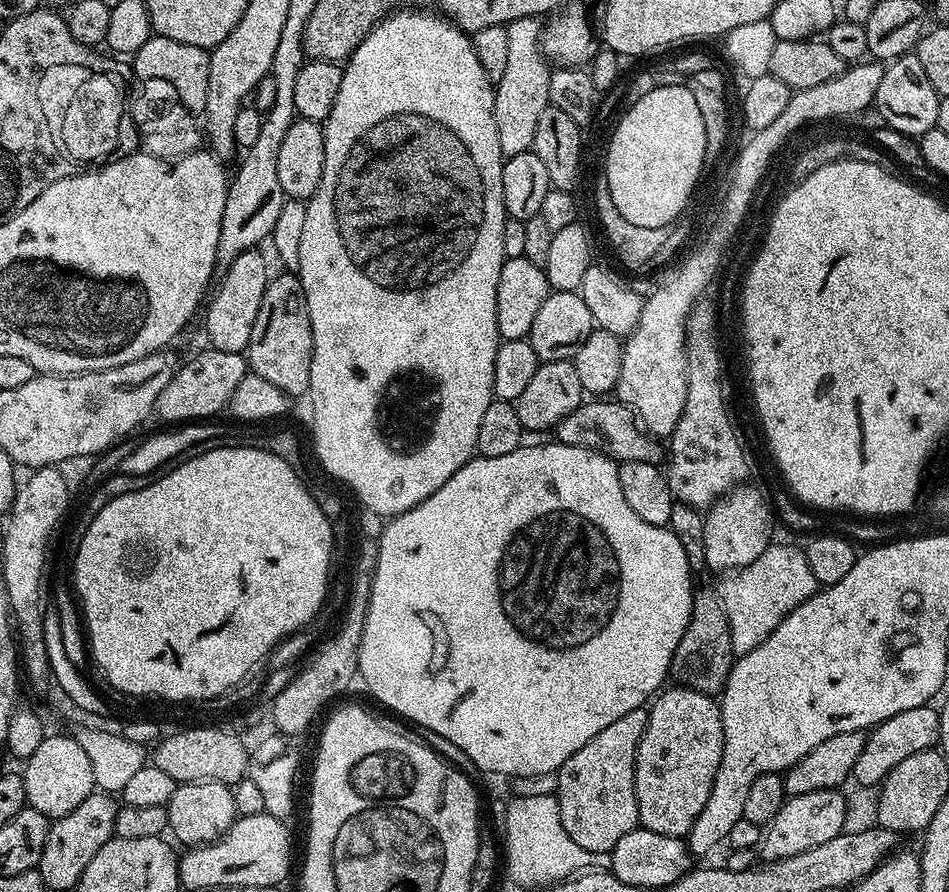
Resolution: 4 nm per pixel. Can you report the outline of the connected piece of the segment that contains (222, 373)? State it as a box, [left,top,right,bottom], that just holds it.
[154,347,250,426]

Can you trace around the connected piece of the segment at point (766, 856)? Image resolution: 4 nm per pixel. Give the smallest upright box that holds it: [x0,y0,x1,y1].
[762,790,848,861]

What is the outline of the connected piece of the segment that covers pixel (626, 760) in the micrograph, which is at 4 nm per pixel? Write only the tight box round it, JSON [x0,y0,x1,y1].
[554,707,647,853]

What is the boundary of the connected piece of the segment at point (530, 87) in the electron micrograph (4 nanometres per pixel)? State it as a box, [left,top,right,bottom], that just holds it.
[494,16,552,158]

